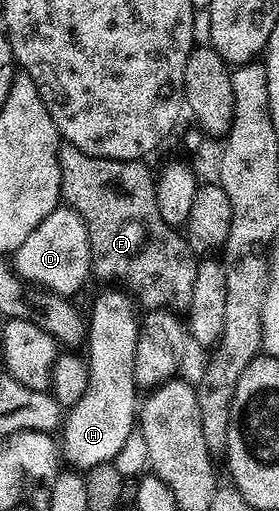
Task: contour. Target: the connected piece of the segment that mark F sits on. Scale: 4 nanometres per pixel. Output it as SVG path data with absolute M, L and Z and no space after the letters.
M69 144L59 145L58 163L62 181L61 201L84 220L90 237L92 255L92 274L96 279L110 282L115 278L117 284L139 307L169 308L178 312L189 307L192 300L192 284L196 284L196 268L199 259L185 237L175 227L169 226L156 208L155 171L149 170L142 160L121 162L111 158L97 158L80 152L80 148Z

